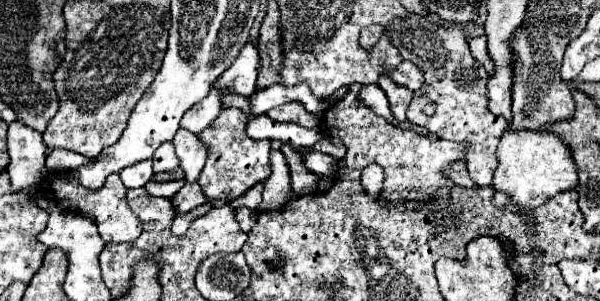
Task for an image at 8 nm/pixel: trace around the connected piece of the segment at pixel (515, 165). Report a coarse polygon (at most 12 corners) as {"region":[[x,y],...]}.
{"region":[[547,130],[501,136],[493,188],[537,208],[579,182]]}

